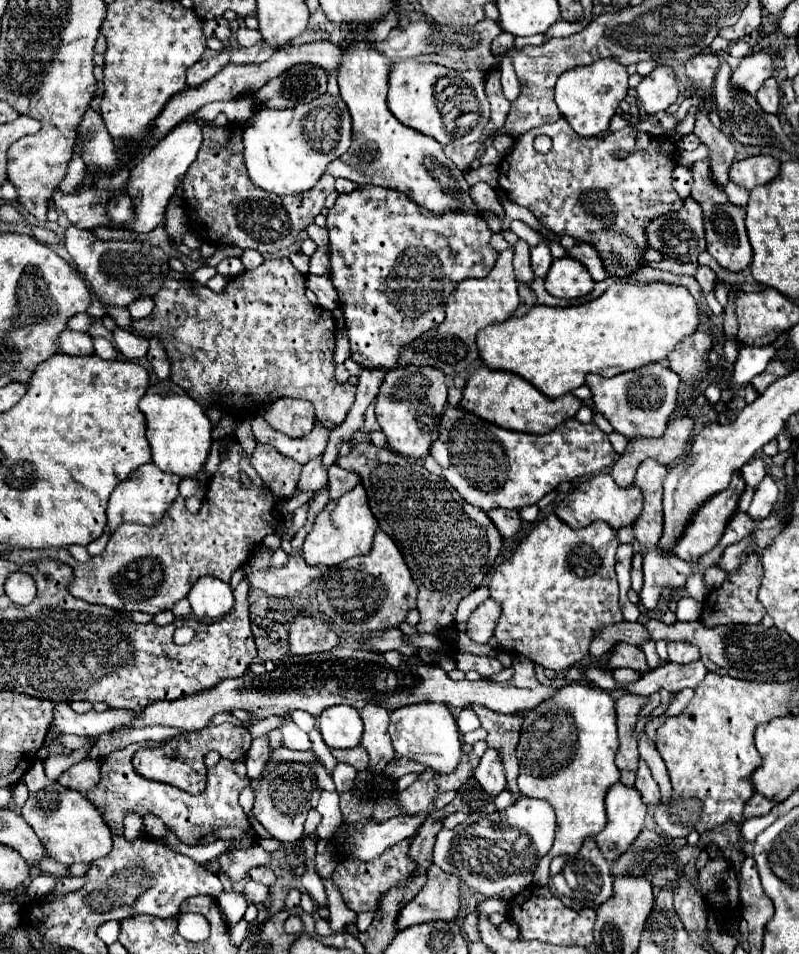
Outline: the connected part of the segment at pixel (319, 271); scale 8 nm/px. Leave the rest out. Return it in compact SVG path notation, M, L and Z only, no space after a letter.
M318 247L316 253L310 257L310 269L308 275L328 275L330 273L330 259L328 259L328 249Z

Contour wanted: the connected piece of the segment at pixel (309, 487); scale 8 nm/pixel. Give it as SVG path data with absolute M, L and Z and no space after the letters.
M314 459L302 467L300 479L296 483L296 489L306 493L306 491L318 491L328 483L328 471L322 467L322 459Z

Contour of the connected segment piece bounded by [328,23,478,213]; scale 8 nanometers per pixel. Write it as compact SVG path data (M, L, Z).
M350 23L352 37L346 39L340 47L344 55L338 63L338 85L340 97L350 109L352 115L352 147L334 163L328 165L332 177L344 177L358 185L380 185L386 189L402 191L412 201L420 203L432 213L444 213L446 209L472 209L478 207L472 203L468 193L468 183L464 173L444 155L440 143L432 137L420 135L404 127L386 105L388 93L388 71L392 61L374 49L374 41L368 41L372 23Z

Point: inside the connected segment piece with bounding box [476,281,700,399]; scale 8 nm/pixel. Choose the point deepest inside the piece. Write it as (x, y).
(554, 348)

